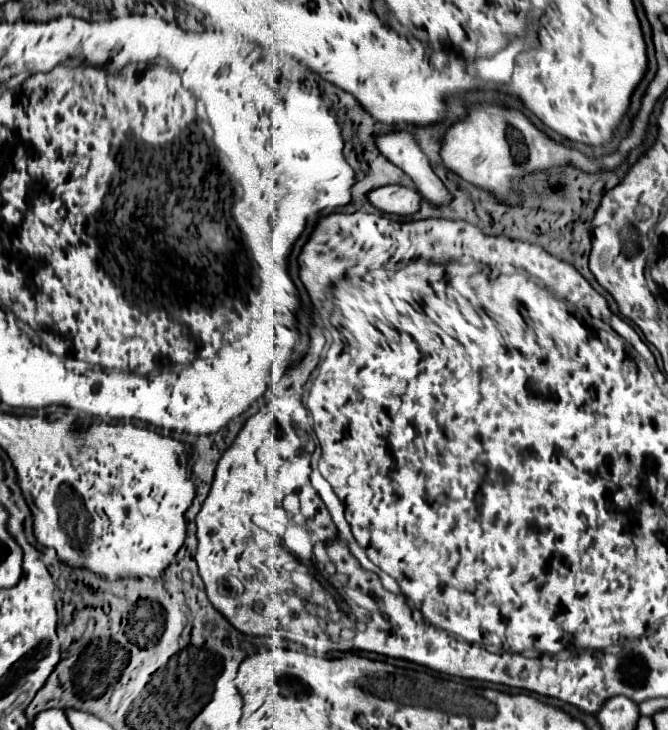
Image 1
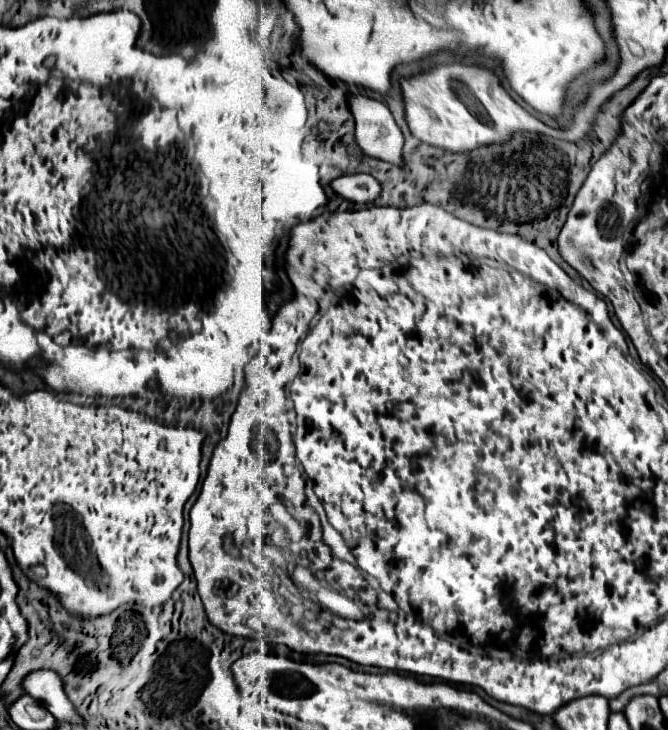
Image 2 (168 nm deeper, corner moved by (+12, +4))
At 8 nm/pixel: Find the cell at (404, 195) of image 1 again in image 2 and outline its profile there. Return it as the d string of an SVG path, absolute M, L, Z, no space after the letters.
M346 174L330 182L330 188L352 202L372 202L380 194L380 184L370 174Z

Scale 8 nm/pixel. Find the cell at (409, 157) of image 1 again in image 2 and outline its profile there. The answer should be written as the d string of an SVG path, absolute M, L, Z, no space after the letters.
M350 92L346 100L356 120L356 142L364 154L402 166L404 136L386 104L356 92Z

